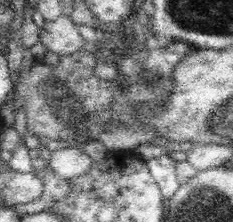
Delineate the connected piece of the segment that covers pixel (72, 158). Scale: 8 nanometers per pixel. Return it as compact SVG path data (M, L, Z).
M69 147L51 152L49 167L61 178L72 180L81 174L86 174L93 165L93 160L83 151Z

